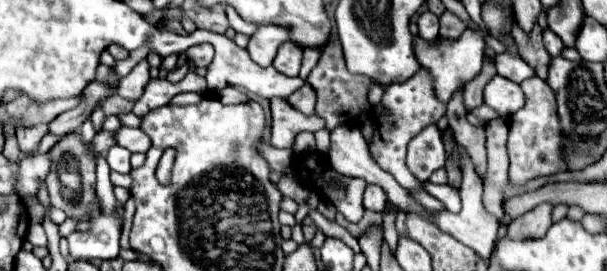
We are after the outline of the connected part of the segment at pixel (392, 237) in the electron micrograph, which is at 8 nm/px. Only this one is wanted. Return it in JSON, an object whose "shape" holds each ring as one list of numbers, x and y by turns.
{"shape":[[387,201,385,208,382,212,383,215,383,235,384,241,388,243,392,253,395,254,399,234,395,227,395,219,398,214,398,208]]}

